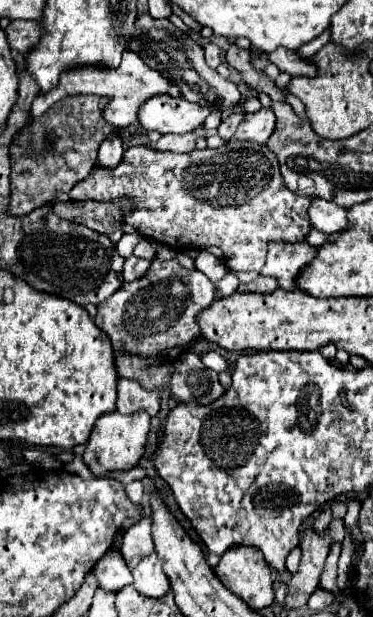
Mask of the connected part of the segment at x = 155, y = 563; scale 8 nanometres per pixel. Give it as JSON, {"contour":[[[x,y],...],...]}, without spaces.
{"contour":[[[153,552],[145,556],[135,568],[133,568],[133,586],[139,594],[147,598],[161,598],[165,596],[169,588],[169,578],[163,572],[163,560]]]}

